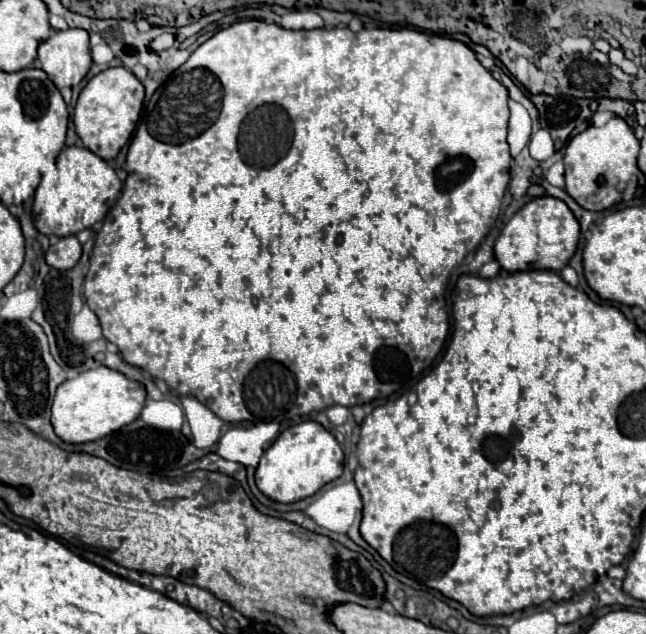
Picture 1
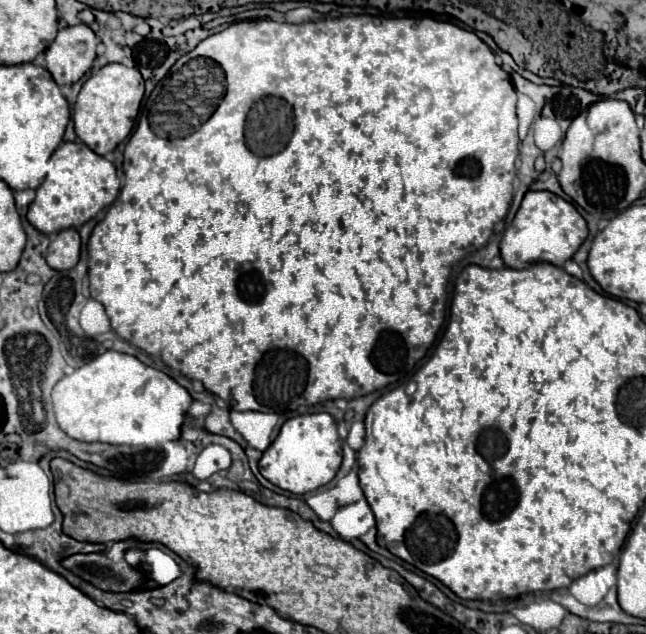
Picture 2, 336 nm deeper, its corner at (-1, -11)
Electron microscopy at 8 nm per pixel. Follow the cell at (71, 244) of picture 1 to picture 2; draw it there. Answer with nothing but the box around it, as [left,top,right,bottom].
[46,228,80,270]

